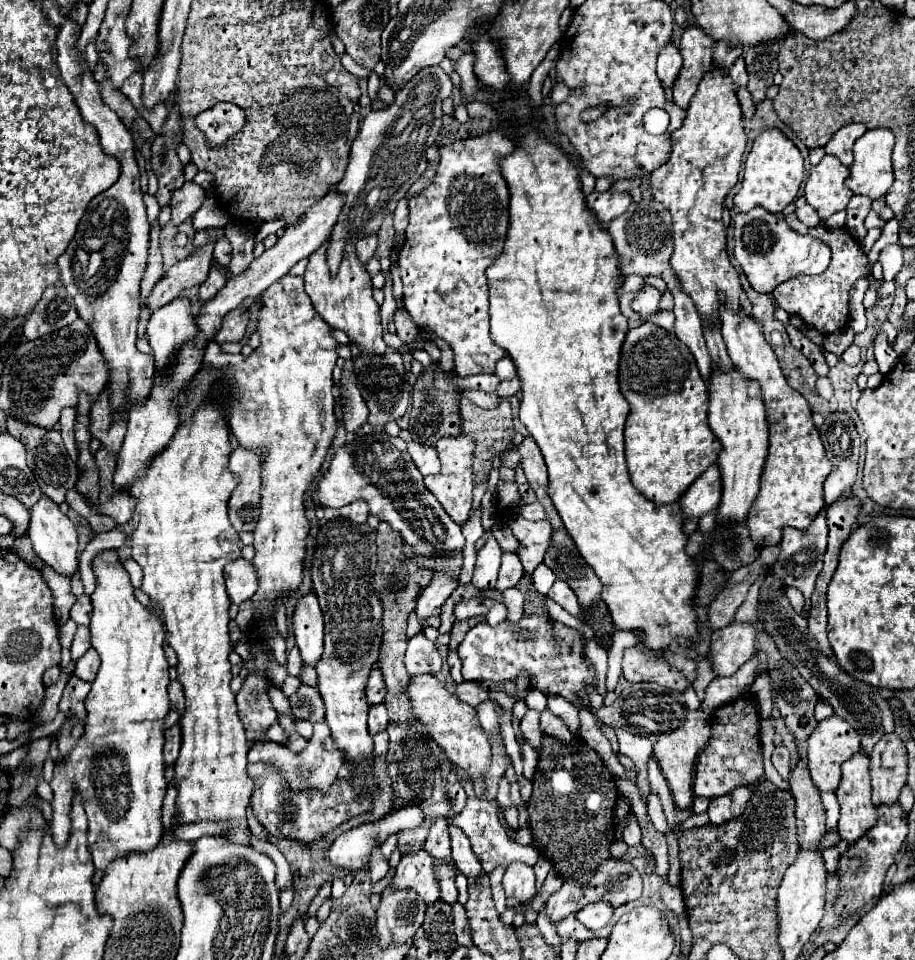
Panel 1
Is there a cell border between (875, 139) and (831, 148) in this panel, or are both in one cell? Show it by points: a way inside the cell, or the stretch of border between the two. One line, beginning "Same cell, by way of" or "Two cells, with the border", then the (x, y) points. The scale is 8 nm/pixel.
Two cells, with the border (850, 167), (854, 162), (853, 148), (855, 142), (868, 129)

